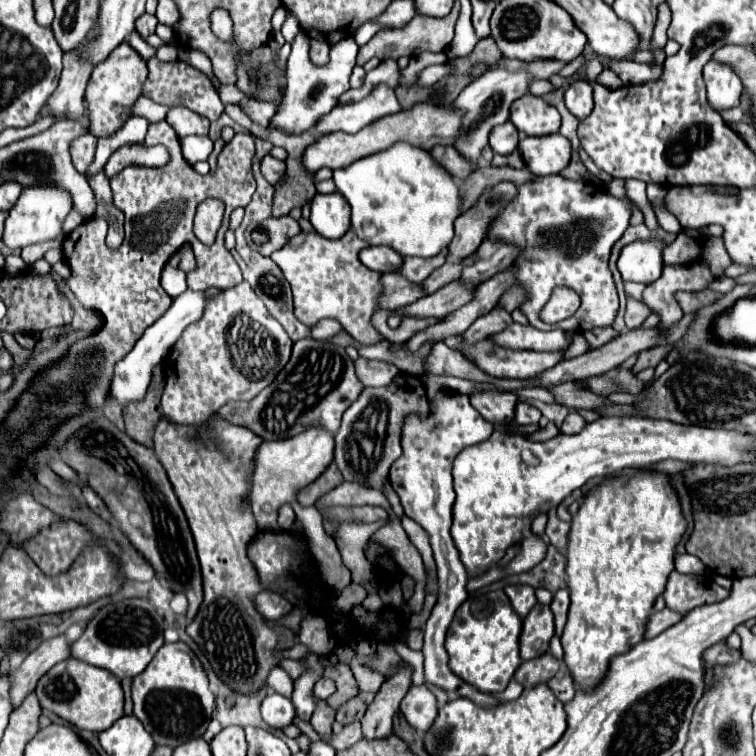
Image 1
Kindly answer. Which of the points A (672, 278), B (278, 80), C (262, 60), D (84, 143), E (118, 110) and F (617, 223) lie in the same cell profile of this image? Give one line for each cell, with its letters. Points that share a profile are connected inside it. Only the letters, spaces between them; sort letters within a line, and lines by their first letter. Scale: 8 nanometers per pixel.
A
B C
D
E
F

